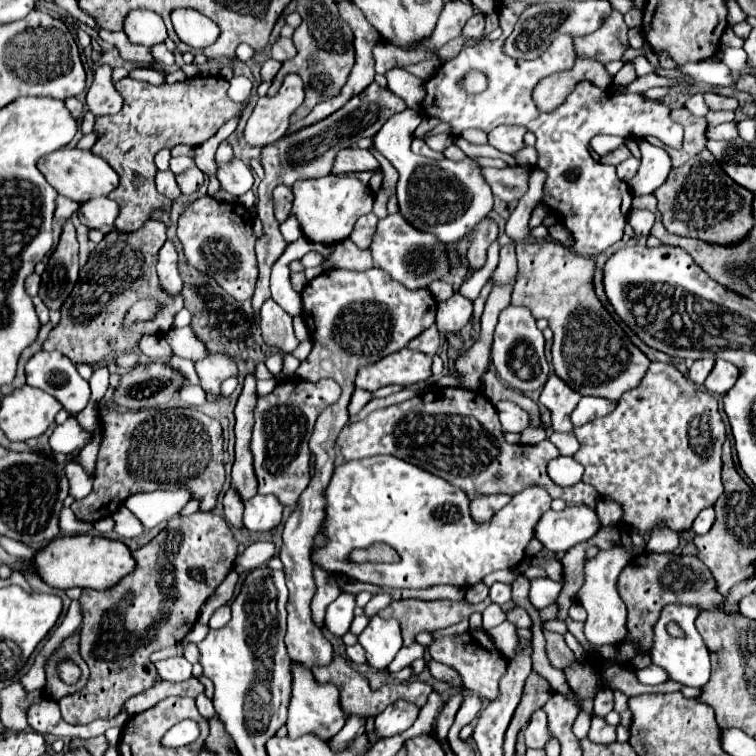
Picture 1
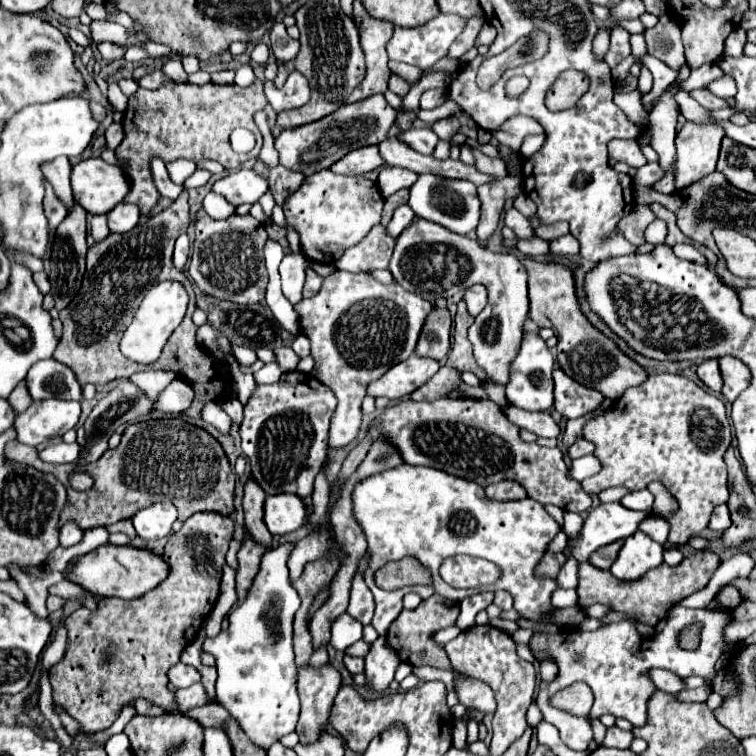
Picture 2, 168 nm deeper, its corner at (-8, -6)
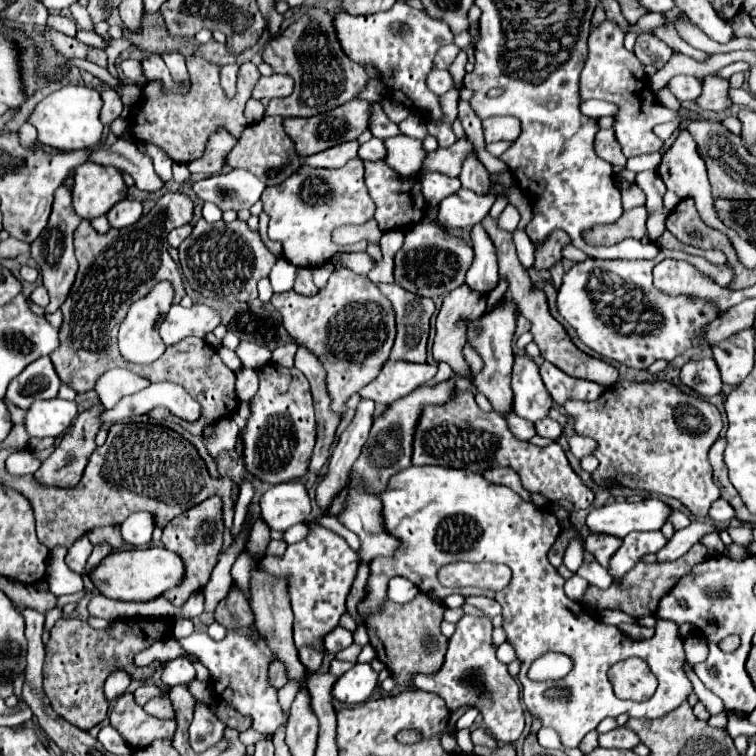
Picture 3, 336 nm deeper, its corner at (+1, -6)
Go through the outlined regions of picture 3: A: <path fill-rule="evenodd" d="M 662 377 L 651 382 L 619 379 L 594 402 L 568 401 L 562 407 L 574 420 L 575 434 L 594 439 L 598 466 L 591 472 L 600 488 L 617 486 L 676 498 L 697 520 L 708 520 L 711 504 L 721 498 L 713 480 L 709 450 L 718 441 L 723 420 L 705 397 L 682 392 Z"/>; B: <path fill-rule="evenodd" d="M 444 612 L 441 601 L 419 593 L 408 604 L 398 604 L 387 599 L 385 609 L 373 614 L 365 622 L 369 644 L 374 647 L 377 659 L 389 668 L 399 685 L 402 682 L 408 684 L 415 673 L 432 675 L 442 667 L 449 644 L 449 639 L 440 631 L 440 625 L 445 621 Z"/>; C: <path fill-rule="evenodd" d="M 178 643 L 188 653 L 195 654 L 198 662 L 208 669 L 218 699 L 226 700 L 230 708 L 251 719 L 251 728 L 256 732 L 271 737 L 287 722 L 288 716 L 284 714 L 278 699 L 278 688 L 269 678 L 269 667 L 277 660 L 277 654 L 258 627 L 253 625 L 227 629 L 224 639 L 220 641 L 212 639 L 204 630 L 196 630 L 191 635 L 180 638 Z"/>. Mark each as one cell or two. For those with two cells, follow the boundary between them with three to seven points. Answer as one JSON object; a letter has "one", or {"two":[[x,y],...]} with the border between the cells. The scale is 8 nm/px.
{"A":"one","B":"one","C":"one"}

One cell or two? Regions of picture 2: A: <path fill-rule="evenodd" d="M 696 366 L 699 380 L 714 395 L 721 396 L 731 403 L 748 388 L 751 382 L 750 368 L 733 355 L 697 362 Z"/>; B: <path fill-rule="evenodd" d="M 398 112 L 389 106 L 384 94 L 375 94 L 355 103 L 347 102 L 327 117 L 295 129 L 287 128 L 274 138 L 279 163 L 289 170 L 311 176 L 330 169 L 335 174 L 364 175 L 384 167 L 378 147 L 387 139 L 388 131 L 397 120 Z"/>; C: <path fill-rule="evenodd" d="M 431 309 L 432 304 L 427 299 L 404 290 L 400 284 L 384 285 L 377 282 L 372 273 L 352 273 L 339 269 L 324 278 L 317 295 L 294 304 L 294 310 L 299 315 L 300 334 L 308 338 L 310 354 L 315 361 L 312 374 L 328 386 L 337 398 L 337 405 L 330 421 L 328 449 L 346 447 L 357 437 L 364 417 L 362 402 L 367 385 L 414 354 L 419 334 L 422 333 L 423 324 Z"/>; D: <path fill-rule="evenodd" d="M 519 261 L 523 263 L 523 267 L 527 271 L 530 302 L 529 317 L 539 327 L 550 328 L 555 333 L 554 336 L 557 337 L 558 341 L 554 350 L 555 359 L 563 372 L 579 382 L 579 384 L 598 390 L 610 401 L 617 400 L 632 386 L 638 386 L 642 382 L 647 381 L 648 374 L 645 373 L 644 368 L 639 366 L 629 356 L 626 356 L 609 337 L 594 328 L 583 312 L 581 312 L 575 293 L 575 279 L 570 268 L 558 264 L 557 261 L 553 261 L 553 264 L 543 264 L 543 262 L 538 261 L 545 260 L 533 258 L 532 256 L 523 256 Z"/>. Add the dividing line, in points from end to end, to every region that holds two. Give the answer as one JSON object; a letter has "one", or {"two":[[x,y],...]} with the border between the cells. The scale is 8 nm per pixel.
{"A":{"two":[[718,359],[717,362],[723,383],[720,390],[721,395]]},"B":{"two":[[378,146],[376,144],[369,144],[355,148],[343,155],[330,168]]},"C":"one","D":"one"}

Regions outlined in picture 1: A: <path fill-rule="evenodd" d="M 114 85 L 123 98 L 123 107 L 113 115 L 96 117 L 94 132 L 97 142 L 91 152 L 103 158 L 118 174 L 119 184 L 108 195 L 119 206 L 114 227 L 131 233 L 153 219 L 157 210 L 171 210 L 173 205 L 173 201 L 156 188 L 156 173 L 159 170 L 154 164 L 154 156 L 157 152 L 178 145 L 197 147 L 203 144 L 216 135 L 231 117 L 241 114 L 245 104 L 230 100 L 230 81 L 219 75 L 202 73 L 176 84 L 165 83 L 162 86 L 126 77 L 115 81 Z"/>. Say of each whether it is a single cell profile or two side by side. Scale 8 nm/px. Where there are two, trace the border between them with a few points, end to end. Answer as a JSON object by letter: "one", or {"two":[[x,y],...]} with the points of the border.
{"A":"one"}

